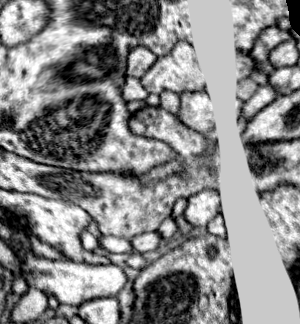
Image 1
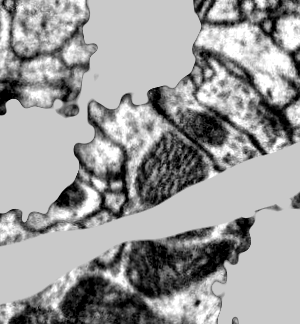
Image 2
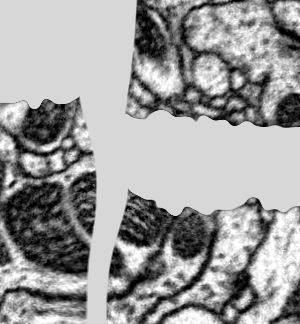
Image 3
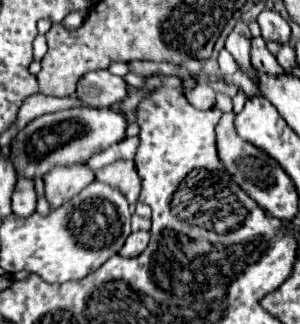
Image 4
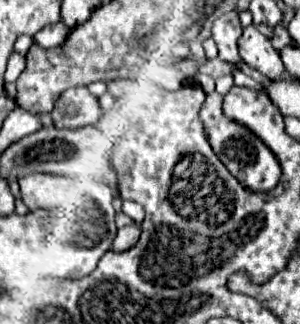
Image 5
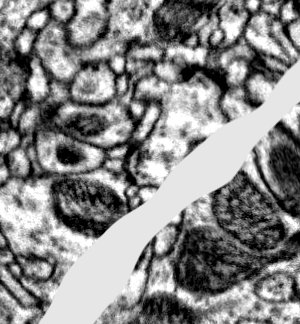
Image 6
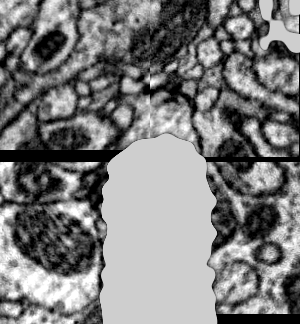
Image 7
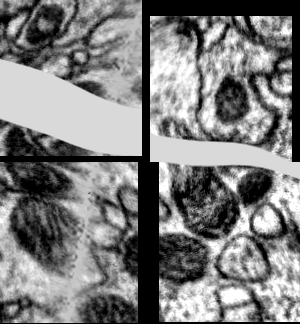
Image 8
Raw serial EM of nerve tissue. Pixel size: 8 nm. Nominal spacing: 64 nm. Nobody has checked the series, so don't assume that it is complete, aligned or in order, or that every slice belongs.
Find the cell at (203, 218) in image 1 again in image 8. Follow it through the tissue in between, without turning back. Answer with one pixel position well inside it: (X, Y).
(56, 67)

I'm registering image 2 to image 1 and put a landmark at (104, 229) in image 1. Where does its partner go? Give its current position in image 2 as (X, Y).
(190, 82)

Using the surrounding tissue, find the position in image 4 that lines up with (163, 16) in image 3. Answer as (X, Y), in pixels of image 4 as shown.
(30, 115)

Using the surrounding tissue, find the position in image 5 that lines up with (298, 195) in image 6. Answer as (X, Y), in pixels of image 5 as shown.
(248, 163)

